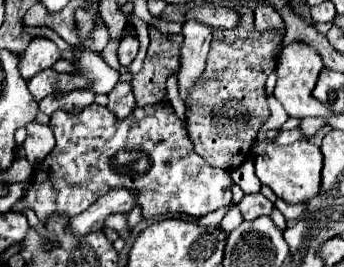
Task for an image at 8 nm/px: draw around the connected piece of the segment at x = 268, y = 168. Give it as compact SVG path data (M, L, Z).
M297 141L293 145L281 147L277 143L269 143L267 149L255 157L255 175L259 177L259 181L267 187L271 187L271 191L289 203L305 203L309 197L315 197L319 193L319 185L321 185L321 167L323 167L323 155L319 151L319 147L315 147L311 141Z

